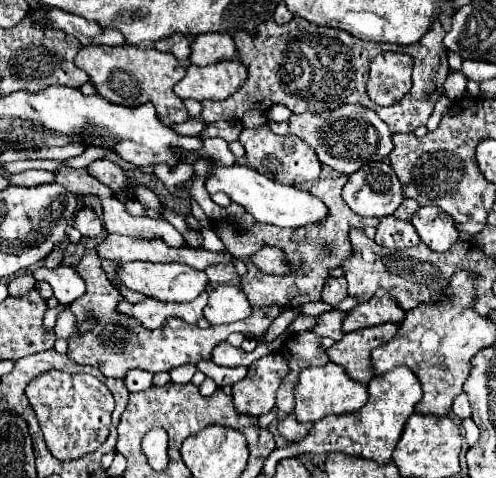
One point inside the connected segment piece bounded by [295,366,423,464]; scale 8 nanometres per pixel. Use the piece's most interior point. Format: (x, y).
(373, 432)

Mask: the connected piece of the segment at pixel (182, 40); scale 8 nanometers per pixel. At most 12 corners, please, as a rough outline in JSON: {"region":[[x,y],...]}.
{"region":[[183,34],[165,38],[177,60],[187,62],[189,40]]}

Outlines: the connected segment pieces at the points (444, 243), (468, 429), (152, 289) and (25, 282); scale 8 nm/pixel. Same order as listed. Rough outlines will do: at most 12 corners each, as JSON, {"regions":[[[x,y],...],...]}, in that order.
{"regions":[[[437,206],[419,208],[411,224],[433,252],[457,242],[457,228]],[[471,418],[463,420],[465,440],[473,446],[479,438],[479,428]],[[123,262],[117,280],[159,302],[191,302],[209,290],[185,264]],[[33,276],[9,280],[9,296],[23,296],[35,286]]]}

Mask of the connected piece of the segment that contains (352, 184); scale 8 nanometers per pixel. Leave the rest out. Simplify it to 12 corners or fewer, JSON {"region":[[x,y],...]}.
{"region":[[387,162],[349,176],[343,200],[359,216],[385,218],[403,202]]}

